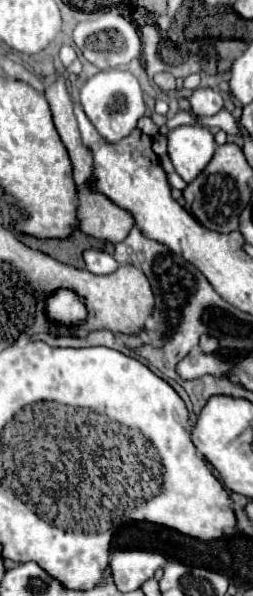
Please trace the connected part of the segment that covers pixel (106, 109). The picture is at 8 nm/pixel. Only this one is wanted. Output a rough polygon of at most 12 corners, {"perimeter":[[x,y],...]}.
{"perimeter":[[99,71],[81,87],[81,105],[111,143],[145,115],[129,71]]}

